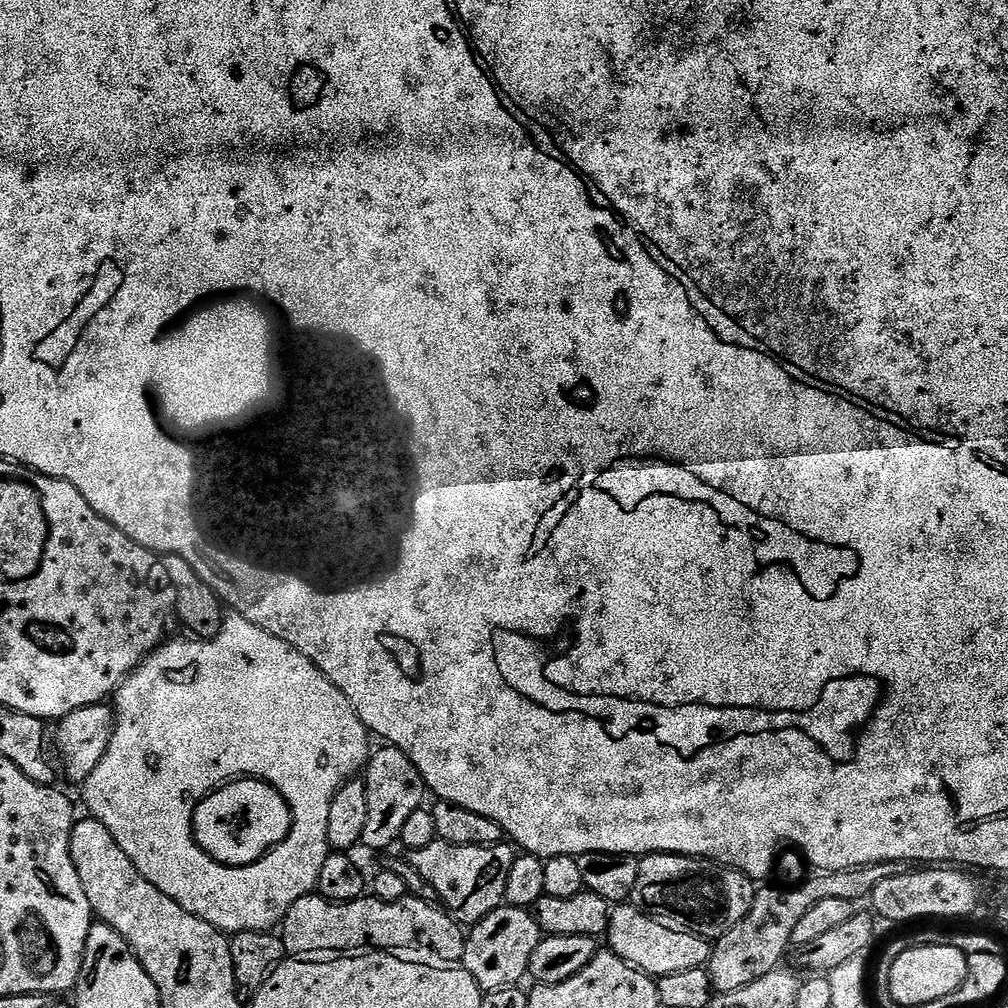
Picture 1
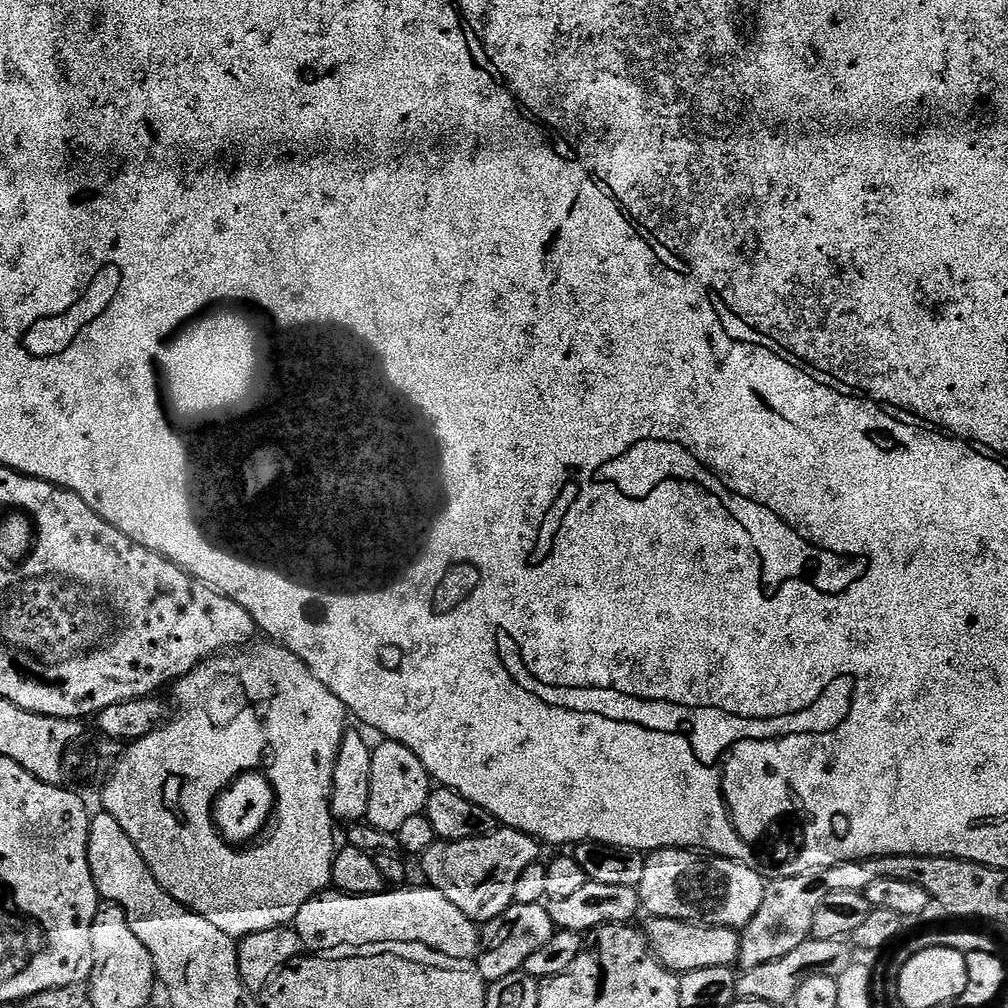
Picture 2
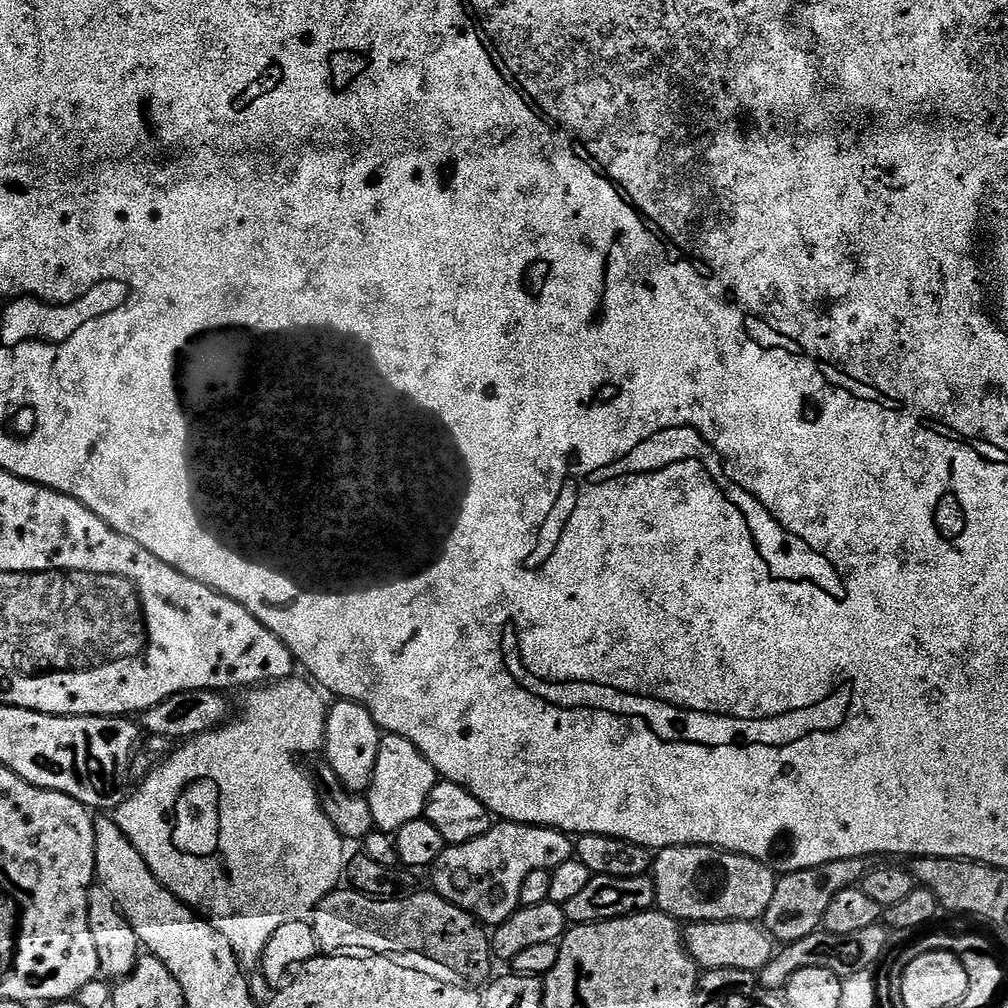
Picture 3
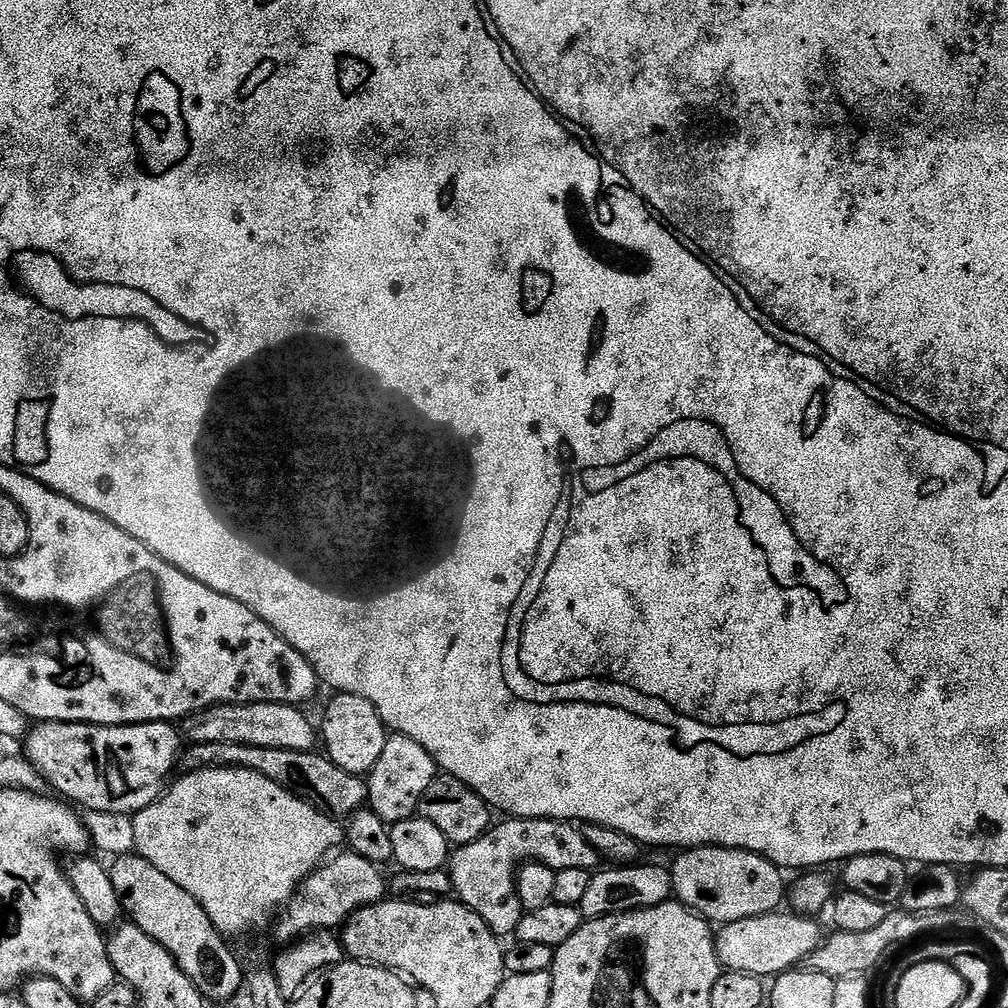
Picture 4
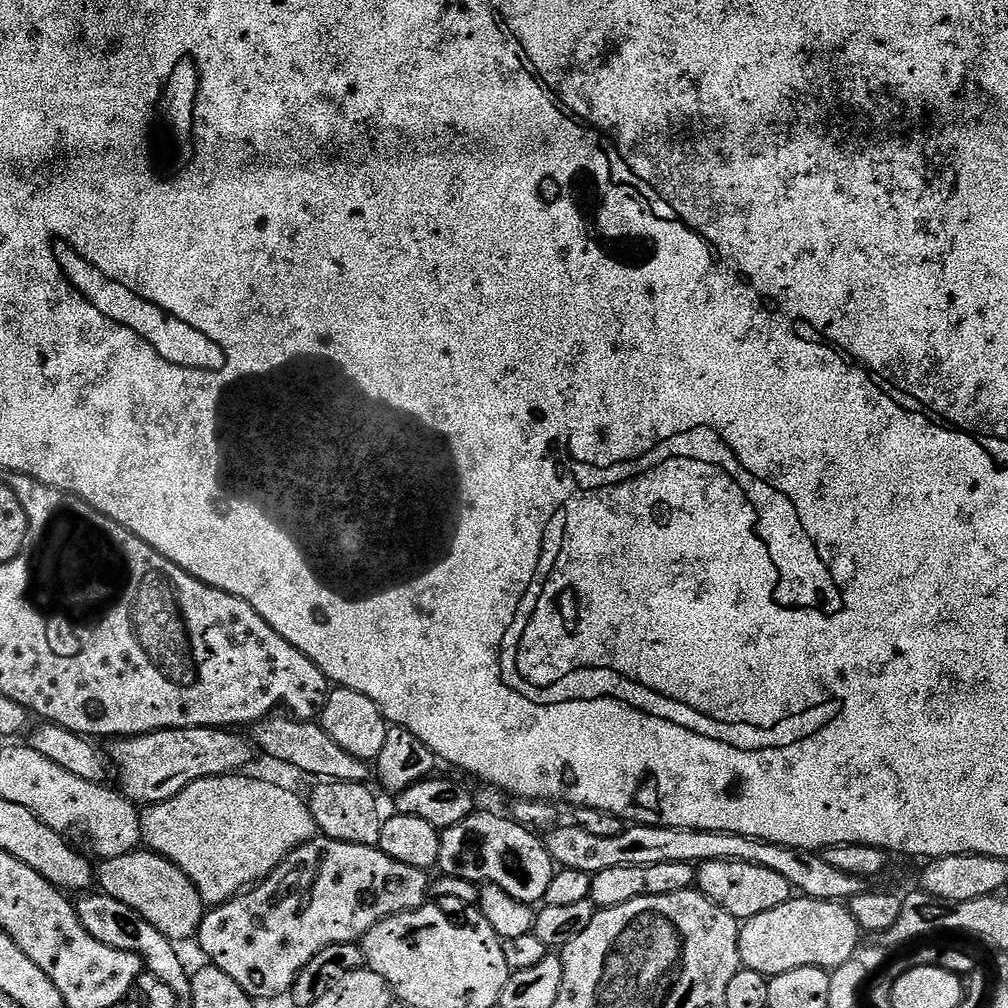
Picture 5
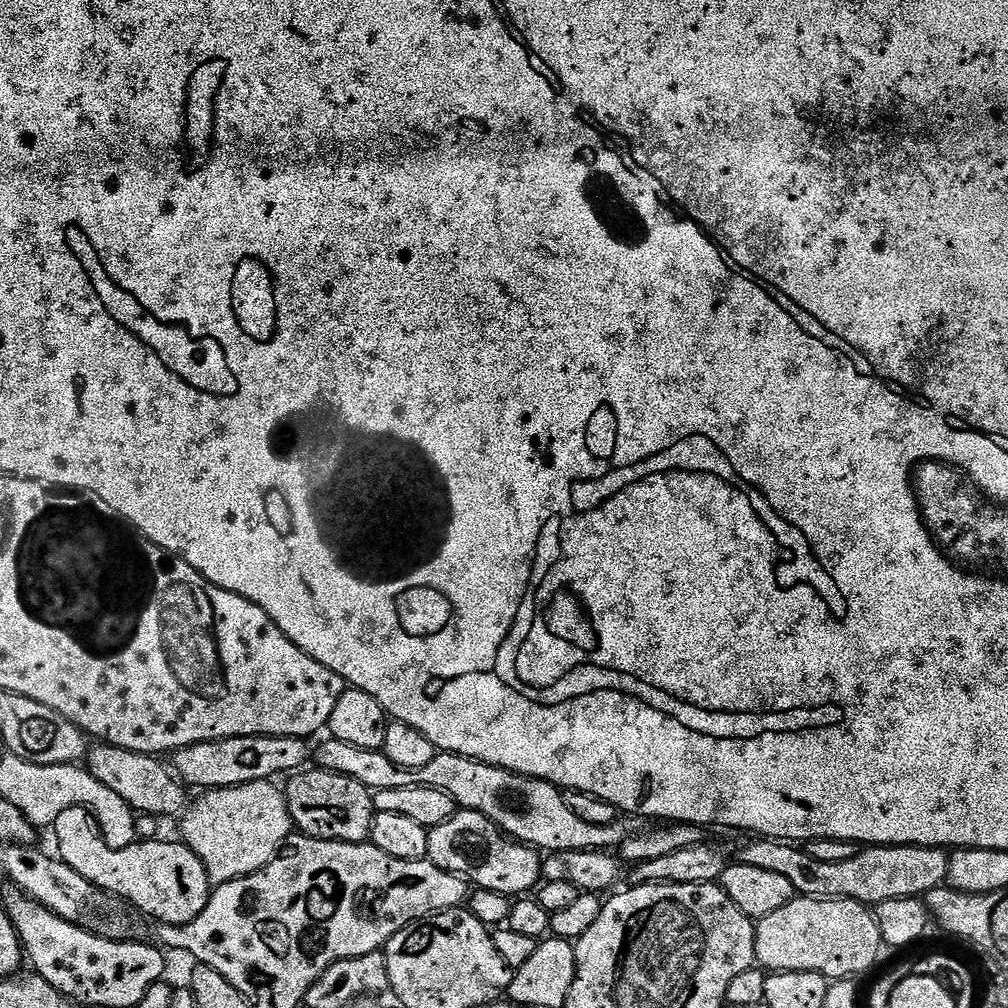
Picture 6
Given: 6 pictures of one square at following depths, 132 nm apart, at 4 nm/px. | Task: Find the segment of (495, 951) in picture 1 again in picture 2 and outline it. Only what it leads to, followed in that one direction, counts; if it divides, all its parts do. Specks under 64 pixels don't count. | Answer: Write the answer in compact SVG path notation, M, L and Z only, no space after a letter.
M513 903L512 907L507 908L498 918L487 921L483 929L478 957L480 975L485 981L495 982L521 971L530 954L542 950L542 946L546 946L546 942L554 938L556 931L556 923L550 918L544 904Z

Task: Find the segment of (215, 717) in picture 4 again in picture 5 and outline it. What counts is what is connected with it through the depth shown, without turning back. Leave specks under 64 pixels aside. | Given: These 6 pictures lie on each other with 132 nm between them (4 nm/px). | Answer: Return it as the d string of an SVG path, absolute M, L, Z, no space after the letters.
M273 714L256 721L250 728L250 739L261 753L264 752L272 760L281 760L308 776L320 776L321 781L337 784L362 784L370 776L370 764L367 760L354 758L354 754L346 754L330 734L319 723L297 720L291 714Z

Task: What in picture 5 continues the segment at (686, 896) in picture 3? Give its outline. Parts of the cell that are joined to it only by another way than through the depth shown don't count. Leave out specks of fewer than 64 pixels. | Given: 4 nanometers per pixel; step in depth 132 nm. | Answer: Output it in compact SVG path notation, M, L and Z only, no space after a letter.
M715 860L699 865L695 887L703 896L721 904L734 919L741 922L754 918L754 914L766 914L766 910L774 910L774 906L782 906L794 896L792 884L786 882L782 874L774 874L774 870L766 870L766 866L729 860Z

